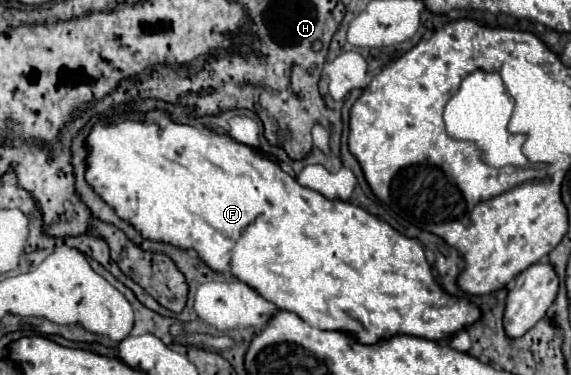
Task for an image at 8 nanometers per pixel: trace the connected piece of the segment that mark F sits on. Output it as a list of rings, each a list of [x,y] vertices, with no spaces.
[[[155,109],[145,119],[121,119],[117,123],[109,121],[109,123],[103,123],[103,125],[93,125],[91,133],[87,135],[87,149],[89,149],[89,155],[85,157],[85,163],[87,163],[85,181],[91,185],[91,189],[109,207],[115,209],[115,213],[123,221],[131,223],[143,235],[143,239],[169,243],[169,245],[175,245],[179,249],[193,249],[205,261],[205,265],[209,269],[213,269],[217,273],[229,273],[229,275],[237,277],[239,281],[243,281],[249,287],[253,287],[261,297],[265,297],[267,301],[271,301],[279,309],[285,309],[285,311],[291,311],[291,313],[299,315],[303,321],[307,321],[313,327],[331,329],[331,331],[349,331],[361,343],[369,345],[369,343],[377,343],[379,339],[393,337],[393,335],[399,335],[399,333],[415,335],[415,337],[423,337],[423,339],[431,339],[431,341],[439,341],[439,339],[447,339],[455,331],[463,329],[463,323],[471,323],[471,319],[475,319],[475,307],[471,307],[471,303],[467,303],[467,299],[449,297],[441,289],[441,285],[433,279],[431,265],[427,263],[425,251],[423,251],[423,247],[421,247],[421,243],[417,239],[401,235],[389,223],[377,219],[375,215],[367,213],[365,209],[361,209],[361,207],[357,207],[353,203],[339,201],[339,199],[327,199],[327,197],[323,197],[321,193],[317,193],[313,189],[301,187],[295,177],[291,177],[289,173],[285,173],[279,167],[279,163],[267,159],[265,155],[257,153],[249,145],[233,141],[227,133],[217,133],[217,131],[213,131],[209,127],[201,127],[199,129],[199,127],[175,123],[167,111]]]

